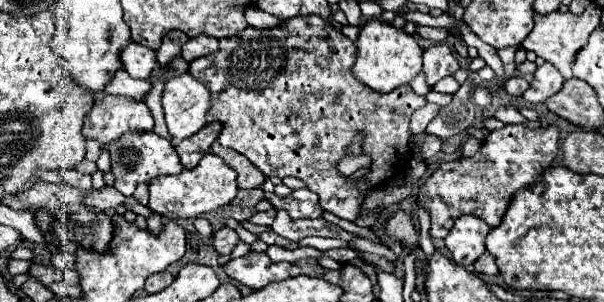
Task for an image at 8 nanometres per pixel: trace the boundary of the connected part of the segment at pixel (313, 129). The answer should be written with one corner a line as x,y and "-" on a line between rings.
295,16
293,20
285,20
267,30
249,26
237,36
221,38
217,52
189,64
189,74
211,90
211,110
207,120
223,124
219,144
243,154
267,178
295,176
303,180
307,188
319,196
323,210
353,222
361,214
365,194
359,192
357,182
349,182
347,176
337,170
337,162
345,156
345,148
353,142
353,136
361,132
365,136
363,154
371,158
371,172
363,176
369,186
367,192
387,184
405,172
413,156
409,150
409,140
413,138
409,118
417,108
427,104
427,100
417,96
411,86
401,86
389,94
373,92
351,74
353,60
355,44
335,26
327,24
321,16

